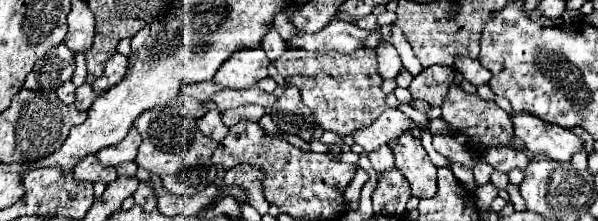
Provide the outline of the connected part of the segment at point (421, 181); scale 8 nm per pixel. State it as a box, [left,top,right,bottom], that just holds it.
[387,131,437,199]

